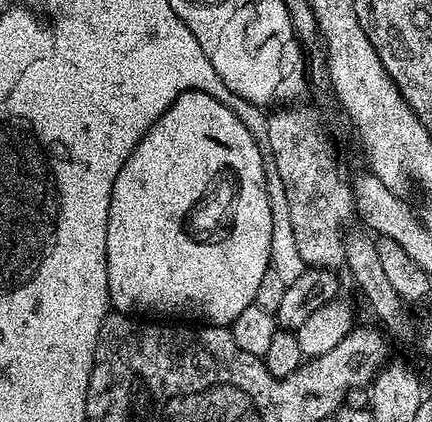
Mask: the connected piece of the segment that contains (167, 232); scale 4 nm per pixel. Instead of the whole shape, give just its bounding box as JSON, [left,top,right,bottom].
[107,90,275,327]

